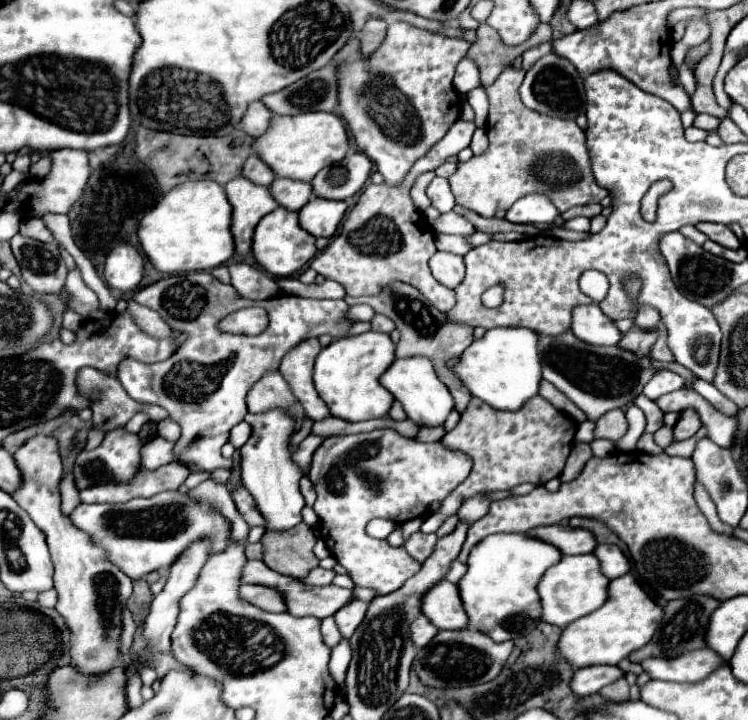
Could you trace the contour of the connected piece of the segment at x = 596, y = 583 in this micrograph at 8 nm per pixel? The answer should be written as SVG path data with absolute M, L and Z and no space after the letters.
M594 554L562 556L558 564L546 570L546 574L538 584L538 594L542 598L542 608L544 608L542 620L564 628L570 622L598 610L608 598L608 584L610 580L604 578L600 570L600 560Z

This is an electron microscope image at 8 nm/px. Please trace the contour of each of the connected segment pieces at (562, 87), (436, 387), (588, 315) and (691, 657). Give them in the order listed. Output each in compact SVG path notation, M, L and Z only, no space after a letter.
M552 52L548 56L540 58L526 72L526 78L520 86L520 98L522 98L524 106L530 110L536 110L536 112L548 114L548 116L556 116L556 118L566 118L566 120L576 120L576 116L586 110L586 94L584 94L582 76L568 60L564 60Z
M424 356L398 358L380 378L380 382L394 394L394 398L404 406L408 418L418 426L444 426L448 414L454 410L454 398L450 390L436 376L432 362Z
M598 304L574 308L572 332L576 334L576 338L592 346L616 346L622 338L622 332L608 316L604 316Z
M694 650L678 658L648 658L642 662L644 672L656 680L668 682L700 682L718 666L728 664L714 650Z

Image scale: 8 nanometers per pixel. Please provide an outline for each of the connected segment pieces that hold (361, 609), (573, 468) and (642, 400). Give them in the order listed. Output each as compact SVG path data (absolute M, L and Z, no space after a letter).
M352 600L350 604L346 604L344 608L340 608L336 614L334 614L334 620L338 624L338 630L342 634L342 638L350 638L352 632L358 628L358 624L364 620L364 614L366 614L366 608L368 608L368 602L362 602L362 600Z
M576 442L576 444L572 446L570 458L568 458L566 466L564 466L564 472L562 472L560 480L562 480L562 482L572 482L574 478L578 478L580 472L582 472L582 468L586 466L586 462L588 462L590 458L592 458L592 448L590 448L590 444Z
M640 394L640 396L634 400L634 404L636 404L638 408L642 408L644 414L646 414L646 420L648 420L646 432L648 432L648 434L654 434L656 430L660 430L660 428L664 426L664 412L662 412L650 398L646 398L644 394Z

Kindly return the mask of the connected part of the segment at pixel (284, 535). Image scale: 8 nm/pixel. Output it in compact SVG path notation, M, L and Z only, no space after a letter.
M304 522L284 532L266 532L260 542L264 546L264 564L284 576L288 576L288 568L274 566L290 566L292 578L302 578L318 566L318 558L312 552L316 536Z

